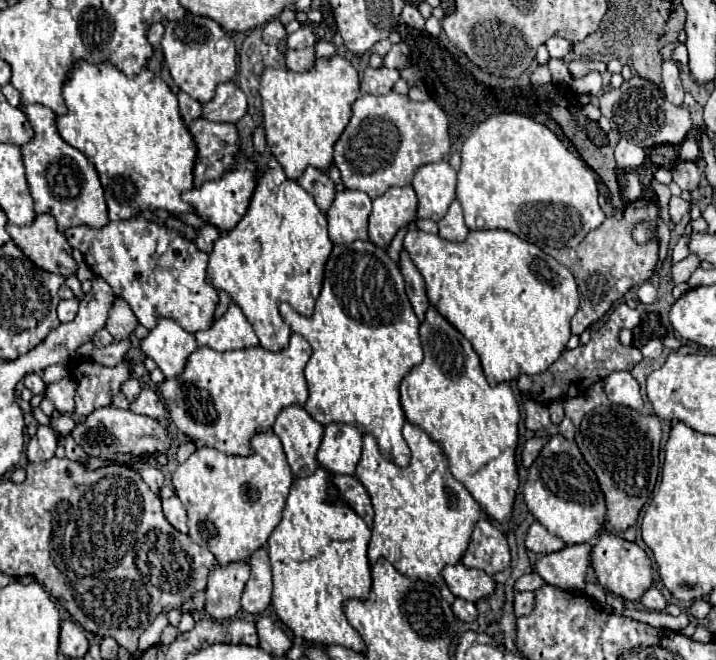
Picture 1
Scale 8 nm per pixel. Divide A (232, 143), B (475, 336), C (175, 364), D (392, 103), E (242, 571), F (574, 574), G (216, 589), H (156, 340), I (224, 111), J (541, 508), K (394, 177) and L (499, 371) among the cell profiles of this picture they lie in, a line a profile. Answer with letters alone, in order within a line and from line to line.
A
B L
C H
D K
E G
F
I
J

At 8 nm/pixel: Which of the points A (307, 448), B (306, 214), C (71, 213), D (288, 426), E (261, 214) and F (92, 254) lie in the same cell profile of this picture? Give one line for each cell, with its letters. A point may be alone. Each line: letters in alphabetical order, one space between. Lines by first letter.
A D
B E
C
F

